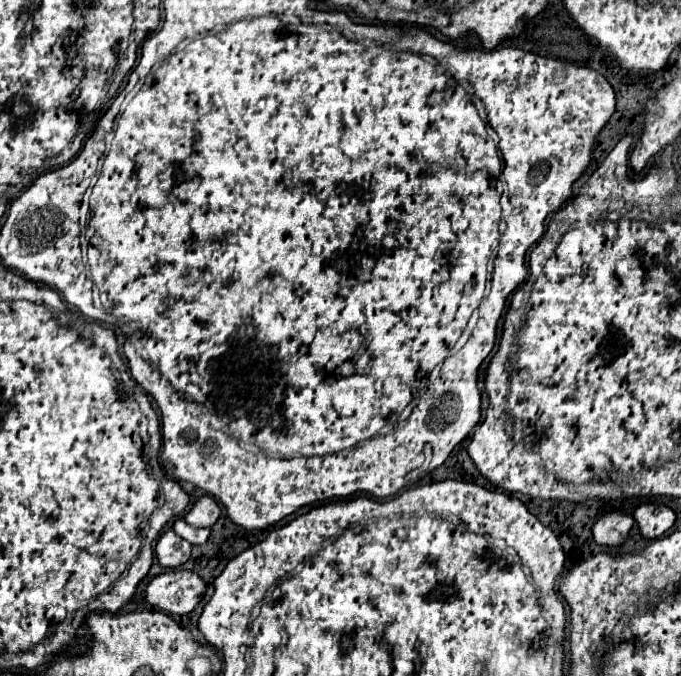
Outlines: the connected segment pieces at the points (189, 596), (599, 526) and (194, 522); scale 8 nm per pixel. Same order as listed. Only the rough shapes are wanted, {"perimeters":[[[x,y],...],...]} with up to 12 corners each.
{"perimeters":[[[166,571],[146,589],[164,613],[186,615],[202,599],[192,571]],[[606,513],[592,527],[594,541],[622,547],[634,519]],[[212,497],[198,499],[186,511],[186,523],[202,529],[212,527],[220,507]]]}

